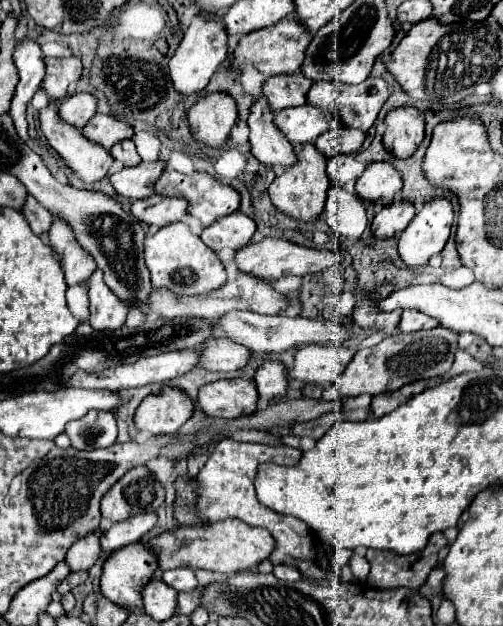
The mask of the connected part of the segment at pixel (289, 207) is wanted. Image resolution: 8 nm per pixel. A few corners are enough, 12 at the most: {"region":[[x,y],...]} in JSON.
{"region":[[302,144],[268,192],[280,212],[314,220],[330,180],[326,158]]}

